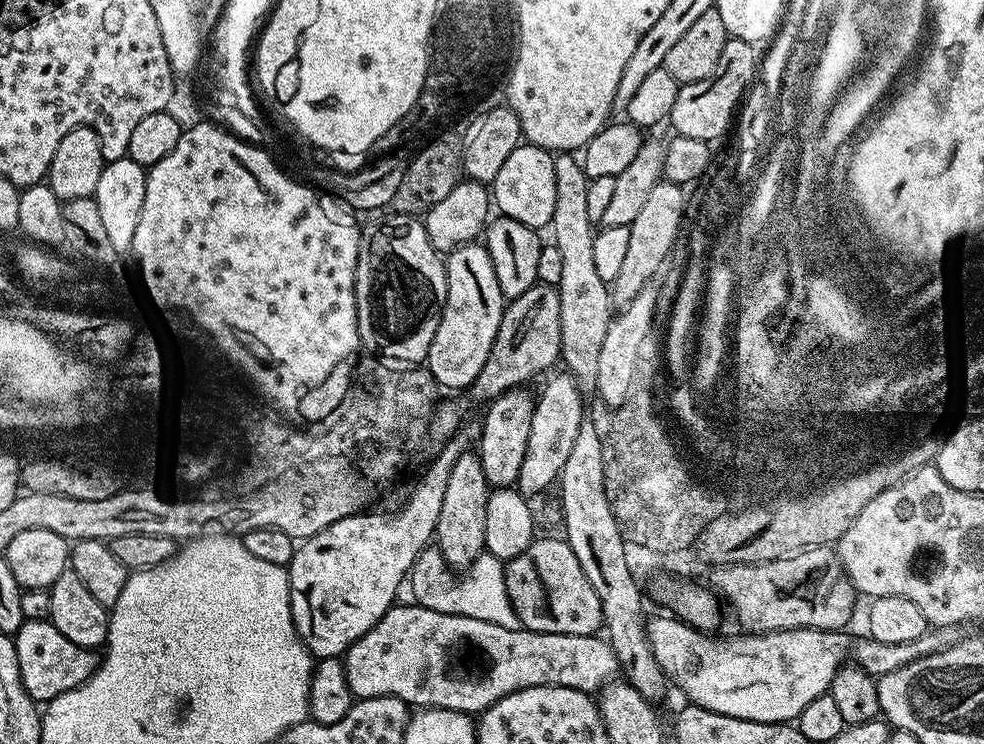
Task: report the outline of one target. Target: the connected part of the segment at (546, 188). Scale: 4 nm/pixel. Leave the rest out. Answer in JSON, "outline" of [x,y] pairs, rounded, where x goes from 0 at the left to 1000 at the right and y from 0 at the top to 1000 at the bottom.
{"outline":[[[529,191],[522,207],[510,218],[510,228],[506,228],[506,234],[498,243],[498,263],[507,289],[522,293],[522,298],[530,298],[530,304],[556,308],[561,298],[565,266],[562,206]]]}

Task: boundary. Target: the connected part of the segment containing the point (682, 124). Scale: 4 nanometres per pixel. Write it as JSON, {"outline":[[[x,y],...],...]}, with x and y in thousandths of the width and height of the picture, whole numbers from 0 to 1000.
{"outline":[[[741,52],[738,62],[734,67],[734,79],[730,83],[730,89],[726,93],[726,99],[722,99],[722,105],[713,105],[713,110],[701,110],[693,113],[689,121],[689,132],[685,132],[685,148],[681,157],[681,168],[683,167],[683,177],[689,183],[697,185],[709,185],[710,188],[718,188],[728,191],[731,183],[736,183],[746,167],[746,157],[749,155],[750,147],[757,132],[758,125],[764,117],[769,106],[773,93],[774,70],[769,60],[758,56],[757,54]]]}

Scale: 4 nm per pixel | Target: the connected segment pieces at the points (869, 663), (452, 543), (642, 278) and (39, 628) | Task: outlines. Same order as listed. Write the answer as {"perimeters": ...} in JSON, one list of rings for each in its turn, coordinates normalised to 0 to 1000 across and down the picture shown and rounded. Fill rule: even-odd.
{"perimeters":[[[[674,825],[675,828],[671,831],[663,829],[658,837],[658,849],[661,866],[664,871],[664,879],[673,899],[677,910],[680,914],[680,918],[687,926],[687,923],[694,930],[698,937],[697,941],[700,945],[709,948],[711,952],[725,954],[726,958],[741,961],[743,965],[752,965],[752,966],[761,966],[762,970],[770,972],[802,972],[808,969],[815,960],[815,954],[819,954],[819,949],[823,949],[823,944],[827,944],[827,938],[838,934],[845,926],[848,911],[852,906],[854,898],[859,897],[863,891],[862,880],[865,879],[868,886],[869,897],[876,898],[880,901],[887,911],[893,911],[904,906],[909,901],[913,901],[917,895],[921,895],[925,890],[929,890],[933,884],[938,882],[944,882],[950,876],[954,876],[957,871],[964,871],[967,866],[971,866],[973,860],[977,859],[978,849],[975,843],[968,841],[965,844],[952,844],[948,843],[946,847],[937,851],[933,858],[929,858],[929,863],[892,863],[891,860],[885,858],[877,858],[878,860],[870,860],[866,866],[866,860],[861,855],[861,848],[849,848],[849,849],[839,849],[835,845],[797,845],[791,847],[790,849],[780,849],[780,851],[770,851],[768,853],[761,852],[749,852],[750,855],[746,856],[745,860],[728,860],[723,853],[715,851],[714,848],[704,844],[704,841],[694,836],[693,833],[679,827]]],[[[476,606],[461,621],[461,633],[449,668],[449,691],[445,691],[445,707],[441,722],[442,735],[459,766],[473,766],[494,739],[492,714],[494,712],[494,675],[498,652],[483,606]]],[[[672,241],[671,246],[665,250],[665,255],[661,255],[648,293],[644,293],[644,298],[638,302],[640,336],[636,336],[636,347],[632,351],[632,364],[629,366],[628,374],[620,382],[622,401],[627,410],[638,410],[653,386],[664,380],[682,345],[683,332],[692,309],[691,301],[696,285],[695,258],[696,254],[692,249]]],[[[25,833],[14,853],[18,876],[18,901],[22,906],[22,922],[26,933],[38,944],[48,944],[83,922],[100,897],[100,882],[95,872],[75,868],[53,840],[52,833]]]]}

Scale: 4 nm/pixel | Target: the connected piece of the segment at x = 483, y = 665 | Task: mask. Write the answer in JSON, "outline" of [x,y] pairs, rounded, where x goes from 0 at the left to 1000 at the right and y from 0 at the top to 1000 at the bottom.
{"outline":[[[407,809],[395,817],[375,849],[354,870],[348,886],[359,937],[371,941],[381,935],[403,935],[416,949],[452,952],[477,960],[493,957],[502,949],[502,944],[514,938],[514,933],[543,922],[575,922],[606,933],[627,913],[631,902],[625,876],[613,853],[555,852],[541,849],[532,841],[514,845],[500,836],[446,824],[422,809]]]}

